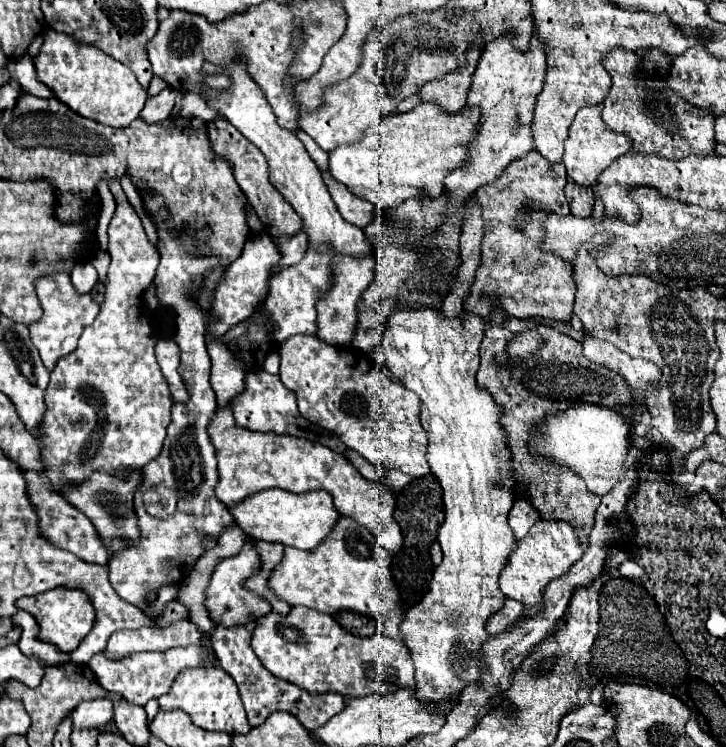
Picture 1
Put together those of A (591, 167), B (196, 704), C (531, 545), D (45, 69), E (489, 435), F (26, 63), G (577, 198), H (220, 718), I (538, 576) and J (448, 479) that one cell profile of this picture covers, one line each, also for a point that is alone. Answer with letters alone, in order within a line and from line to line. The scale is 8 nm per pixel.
A
B H
C I
D
E J
F
G

